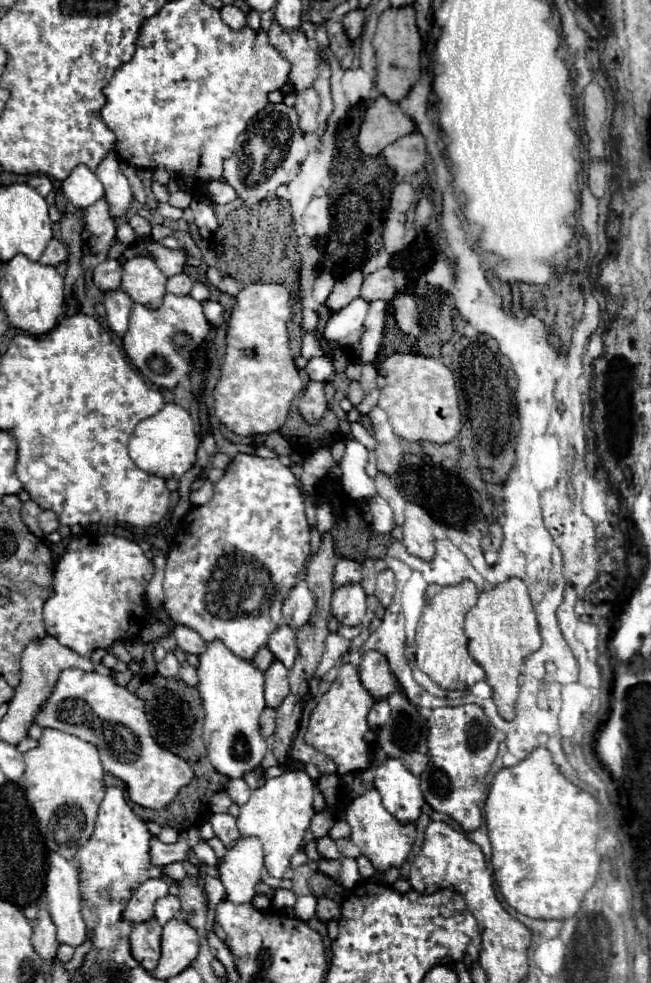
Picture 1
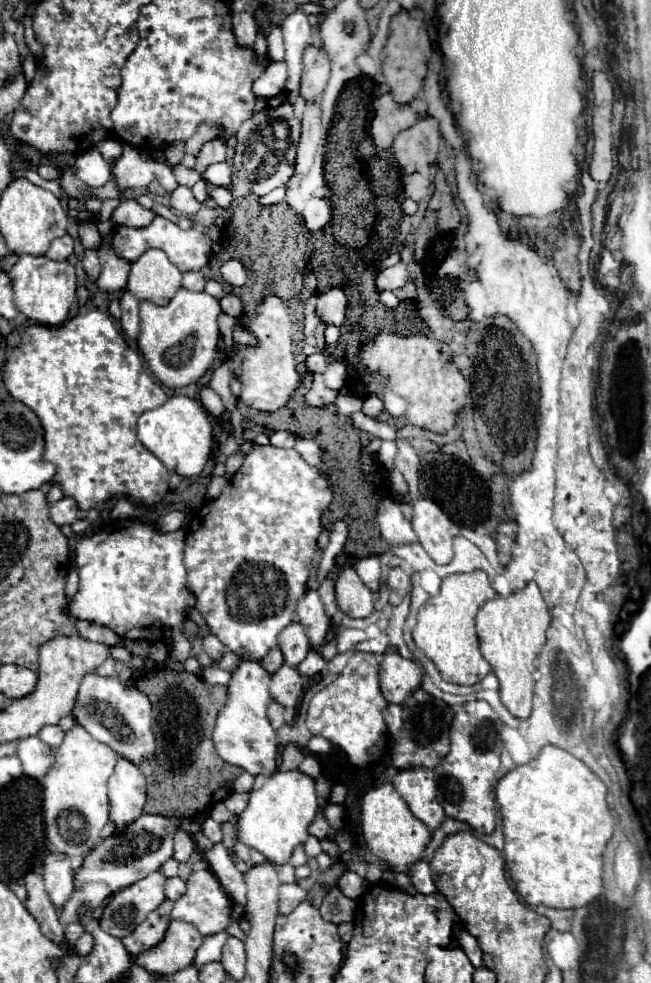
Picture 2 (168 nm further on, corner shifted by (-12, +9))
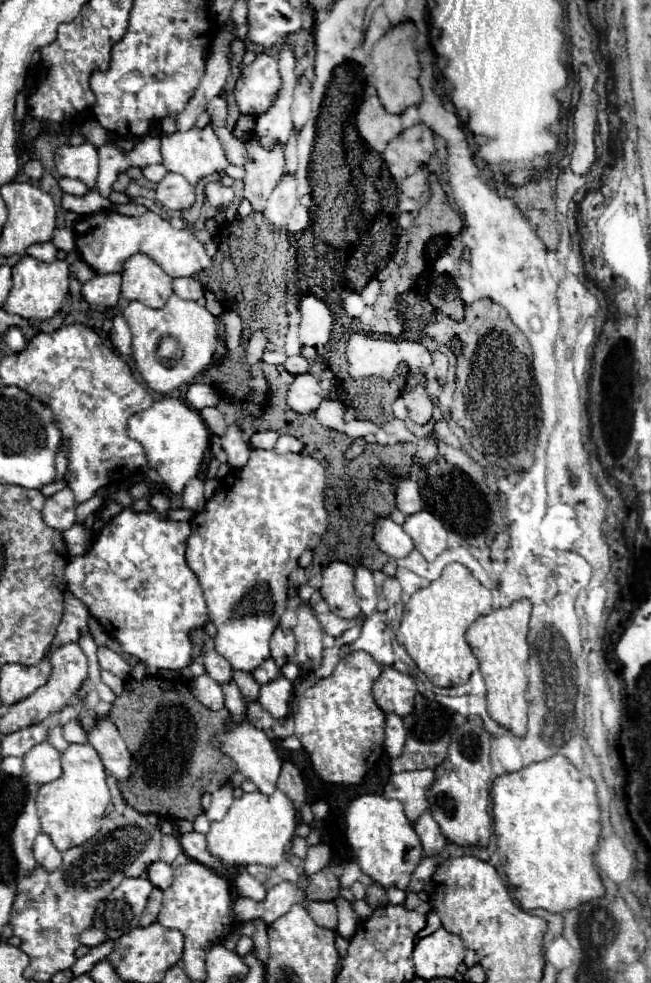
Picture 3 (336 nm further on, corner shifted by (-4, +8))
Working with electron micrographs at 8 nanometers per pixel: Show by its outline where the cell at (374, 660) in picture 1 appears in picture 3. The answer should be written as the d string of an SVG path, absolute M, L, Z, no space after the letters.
M382 668L382 676L374 682L374 700L384 712L408 716L414 708L416 684L408 674L394 668Z

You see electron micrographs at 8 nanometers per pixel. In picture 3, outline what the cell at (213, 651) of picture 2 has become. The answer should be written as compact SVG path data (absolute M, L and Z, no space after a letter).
M216 650L204 654L204 668L208 676L212 676L218 684L228 684L234 680L234 670L226 658L222 658Z

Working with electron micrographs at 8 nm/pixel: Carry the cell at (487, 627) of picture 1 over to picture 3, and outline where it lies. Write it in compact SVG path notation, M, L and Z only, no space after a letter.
M518 600L508 608L492 610L486 616L480 616L466 632L466 640L480 662L480 672L486 682L486 702L488 714L502 728L510 730L514 736L526 734L526 716L528 700L524 698L528 688L528 676L524 674L524 664L528 662L528 620L530 620L530 602Z

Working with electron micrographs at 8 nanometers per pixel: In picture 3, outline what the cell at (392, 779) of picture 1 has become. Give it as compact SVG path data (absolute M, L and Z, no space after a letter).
M426 812L426 814L420 816L420 820L416 822L414 830L416 830L416 834L418 834L420 842L422 842L422 848L424 848L426 856L438 856L444 850L446 838L440 832L440 828L434 822L434 818L432 818L430 812Z

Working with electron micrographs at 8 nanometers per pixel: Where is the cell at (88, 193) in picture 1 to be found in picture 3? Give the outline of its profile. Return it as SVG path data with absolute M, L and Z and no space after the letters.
M84 142L80 146L68 146L62 144L54 150L56 170L60 176L78 178L86 182L88 188L96 188L96 176L98 176L98 154L94 144Z

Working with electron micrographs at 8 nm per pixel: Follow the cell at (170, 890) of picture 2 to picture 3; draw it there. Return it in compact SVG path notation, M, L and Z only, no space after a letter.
M156 860L148 866L148 880L160 888L160 890L166 890L170 886L170 880L172 880L172 866L162 862L162 860Z

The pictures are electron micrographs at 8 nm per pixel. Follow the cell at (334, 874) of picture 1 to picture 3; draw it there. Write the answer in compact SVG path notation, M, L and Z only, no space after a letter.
M342 896L336 900L336 906L338 906L338 928L336 928L336 934L340 934L344 940L350 940L354 936L354 932L356 932L358 916L352 910L352 904L346 898L342 898Z

